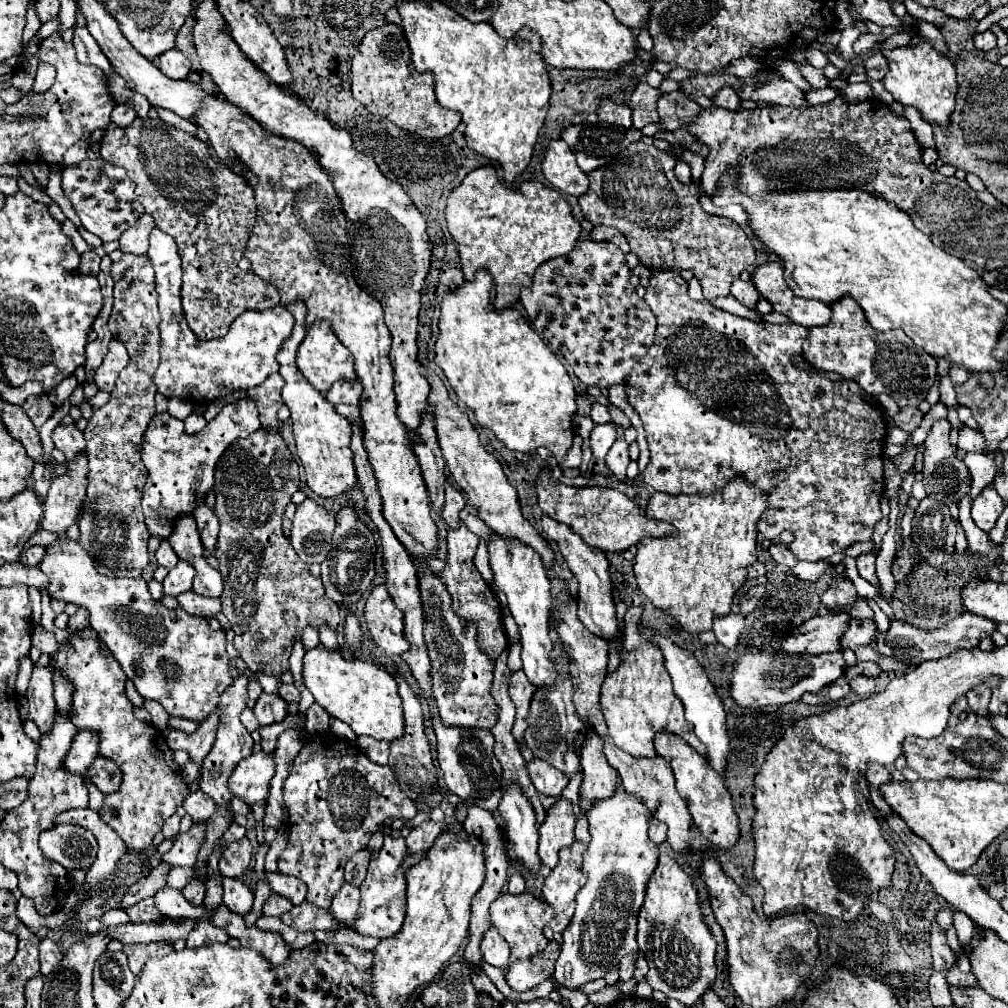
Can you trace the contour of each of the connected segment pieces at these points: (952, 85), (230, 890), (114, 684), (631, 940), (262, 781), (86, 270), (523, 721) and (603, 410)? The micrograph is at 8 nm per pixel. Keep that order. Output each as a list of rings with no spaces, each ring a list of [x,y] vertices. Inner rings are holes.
[[[921,42],[917,46],[903,46],[883,54],[891,60],[889,72],[883,78],[885,90],[891,92],[893,98],[903,106],[917,108],[925,122],[937,124],[939,128],[947,130],[951,124],[951,114],[957,104],[955,102],[955,94],[957,94],[955,64],[947,56],[937,54],[937,50],[927,42]]]
[[[223,878],[223,904],[237,914],[247,914],[253,908],[253,892],[239,878]]]
[[[91,628],[71,634],[71,642],[51,656],[51,664],[75,684],[71,704],[73,724],[77,724],[77,728],[97,730],[101,736],[99,754],[111,758],[123,772],[119,792],[105,796],[101,818],[119,834],[129,850],[141,852],[149,848],[163,822],[175,814],[175,808],[183,804],[189,794],[181,778],[181,768],[173,760],[173,750],[167,748],[163,734],[149,732],[149,724],[133,716],[133,706],[125,696],[127,676],[111,654],[101,654],[99,636]]]
[[[615,792],[615,796],[607,800],[599,800],[587,810],[589,832],[591,832],[591,842],[583,856],[585,858],[583,870],[587,872],[587,884],[577,892],[577,908],[569,926],[563,932],[561,954],[555,962],[555,974],[553,974],[553,978],[569,990],[575,990],[589,980],[603,978],[609,970],[617,968],[623,956],[639,952],[635,940],[637,912],[645,898],[645,884],[651,878],[653,870],[657,868],[657,856],[659,856],[657,846],[647,836],[649,816],[651,812],[645,808],[641,798],[627,792]]]
[[[251,754],[241,760],[229,778],[229,790],[235,798],[241,798],[249,808],[253,804],[265,802],[269,794],[269,782],[275,774],[275,764],[271,754]]]
[[[83,252],[81,254],[81,264],[79,264],[79,272],[81,274],[93,274],[97,276],[99,274],[99,262],[101,258],[95,254],[95,252]]]
[[[517,670],[511,674],[509,680],[509,696],[517,708],[517,716],[515,716],[515,726],[513,726],[513,736],[517,740],[523,738],[523,732],[527,728],[527,712],[529,712],[529,702],[531,696],[535,692],[535,686],[529,682],[529,678],[525,676],[523,670]]]
[[[593,402],[593,406],[591,406],[591,420],[593,420],[595,424],[609,422],[611,418],[609,418],[609,410],[607,410],[607,406],[603,406],[603,404],[599,404],[599,402]]]

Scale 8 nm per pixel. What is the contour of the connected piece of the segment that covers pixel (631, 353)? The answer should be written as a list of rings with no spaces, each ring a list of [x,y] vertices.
[[[579,240],[573,252],[547,260],[537,268],[533,284],[521,288],[521,304],[533,328],[563,354],[585,386],[611,388],[625,384],[655,336],[655,316],[631,284],[625,254],[609,242]]]

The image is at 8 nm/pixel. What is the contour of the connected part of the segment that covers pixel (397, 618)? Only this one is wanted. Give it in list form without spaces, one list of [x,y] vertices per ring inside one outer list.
[[[385,584],[373,586],[363,618],[375,644],[387,654],[401,654],[407,648],[403,636],[403,612],[393,604]]]

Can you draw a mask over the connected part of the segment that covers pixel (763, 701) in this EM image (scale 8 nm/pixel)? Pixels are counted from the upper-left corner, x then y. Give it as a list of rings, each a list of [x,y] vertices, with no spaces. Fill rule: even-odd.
[[[841,652],[821,656],[785,656],[785,654],[745,654],[733,666],[731,696],[743,708],[781,706],[799,702],[805,692],[819,692],[843,676],[847,664]]]

